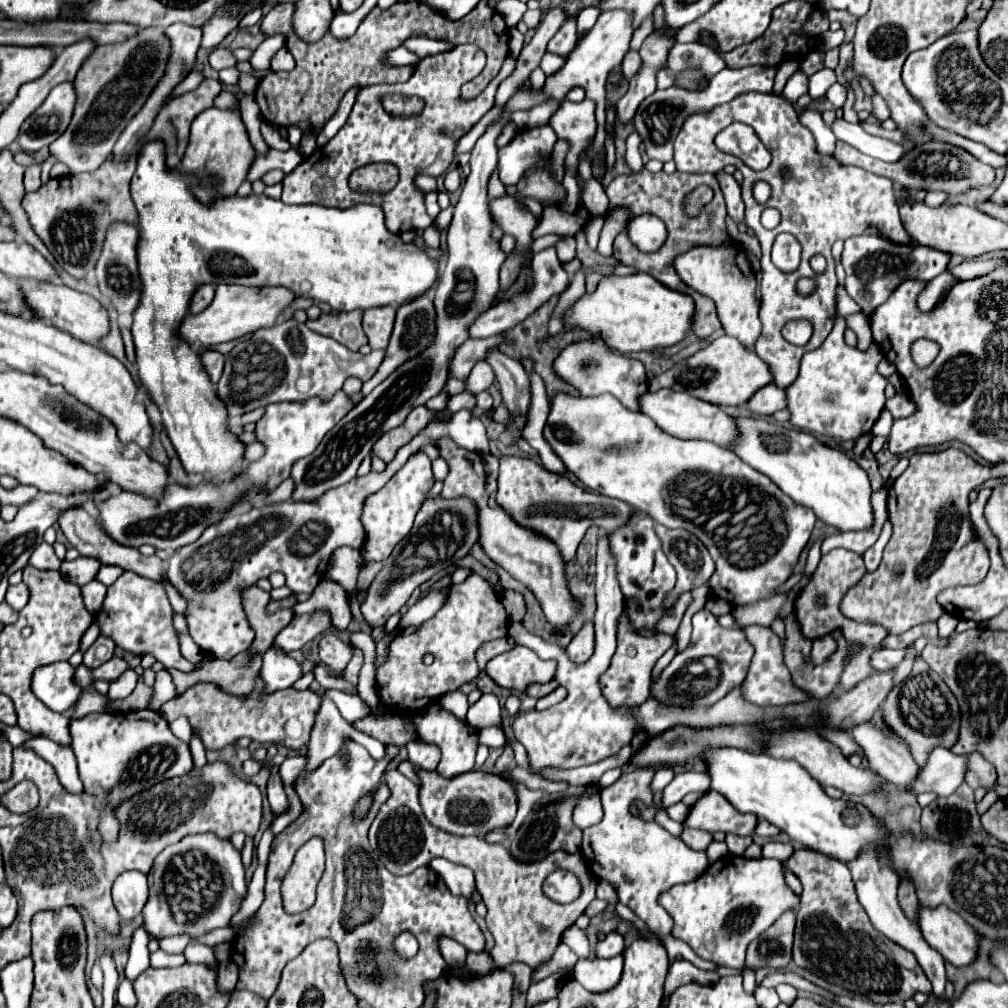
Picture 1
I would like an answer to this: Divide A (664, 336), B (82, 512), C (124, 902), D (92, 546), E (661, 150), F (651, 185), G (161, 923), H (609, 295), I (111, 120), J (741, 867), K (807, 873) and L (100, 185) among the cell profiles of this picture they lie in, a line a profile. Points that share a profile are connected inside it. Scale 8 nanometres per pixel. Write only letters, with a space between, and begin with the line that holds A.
A H
B D
C
E
F
G
I
J
K
L

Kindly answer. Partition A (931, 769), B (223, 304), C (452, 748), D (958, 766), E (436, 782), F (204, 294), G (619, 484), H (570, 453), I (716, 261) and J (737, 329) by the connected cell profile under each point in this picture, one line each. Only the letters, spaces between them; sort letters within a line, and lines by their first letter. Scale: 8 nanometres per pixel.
A D
B
C
E
F
G H
I J

